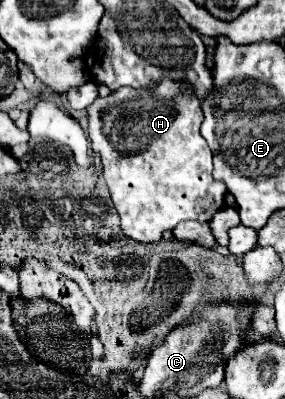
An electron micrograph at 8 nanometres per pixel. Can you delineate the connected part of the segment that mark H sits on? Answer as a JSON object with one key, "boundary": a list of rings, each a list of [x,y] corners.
{"boundary":[[[164,78],[154,92],[124,86],[106,98],[96,98],[86,110],[92,150],[100,154],[104,180],[120,216],[122,232],[128,238],[144,244],[158,242],[162,232],[172,230],[178,222],[210,222],[212,216],[226,206],[228,190],[224,182],[212,178],[212,152],[200,134],[204,122],[200,100],[192,96],[184,84]]]}

